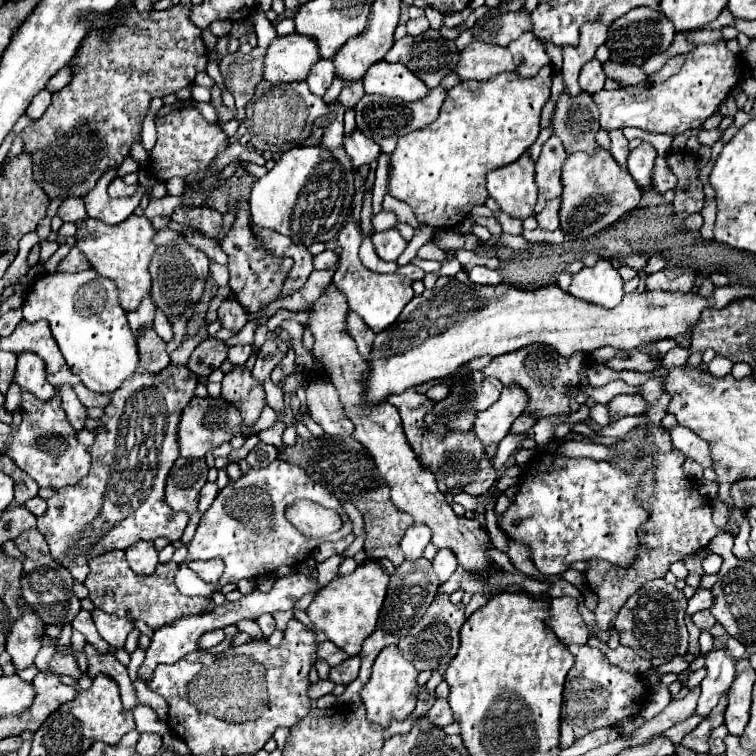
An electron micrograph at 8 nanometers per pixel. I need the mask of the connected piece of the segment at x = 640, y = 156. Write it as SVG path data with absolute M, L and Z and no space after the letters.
M647 142L637 146L631 154L629 154L629 164L627 164L627 170L629 174L633 176L633 180L637 182L637 186L643 190L643 192L651 192L653 186L653 162L655 162L655 148L647 148Z

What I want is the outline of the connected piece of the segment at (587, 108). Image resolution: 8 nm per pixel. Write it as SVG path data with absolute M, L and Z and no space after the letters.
M565 92L559 96L553 114L553 132L561 138L565 152L585 152L593 156L597 152L595 134L599 130L599 110L591 94L581 92L569 98Z

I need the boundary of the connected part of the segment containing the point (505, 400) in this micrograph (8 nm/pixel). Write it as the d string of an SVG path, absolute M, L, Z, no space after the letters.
M503 388L499 400L485 412L477 414L473 432L487 448L489 444L499 444L511 430L515 418L523 412L527 396L519 388Z

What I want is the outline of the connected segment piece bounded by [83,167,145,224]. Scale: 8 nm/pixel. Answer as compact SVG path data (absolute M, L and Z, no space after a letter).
M111 167L99 179L97 188L93 188L93 190L83 198L89 218L103 220L105 224L121 224L121 222L127 220L127 218L135 212L135 208L139 206L141 196L145 194L143 188L139 188L131 198L111 198L111 196L107 194L108 181L112 181L117 177L117 171L117 168Z

